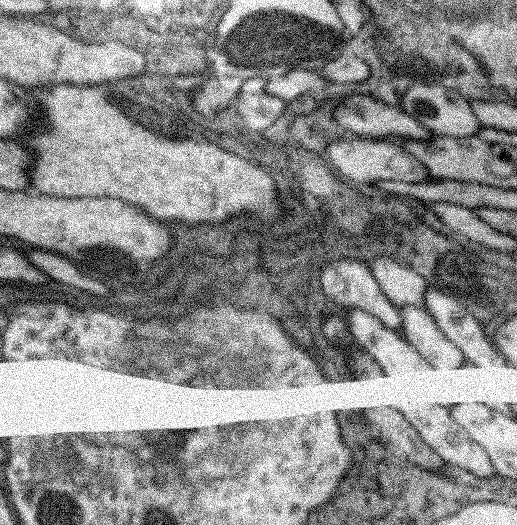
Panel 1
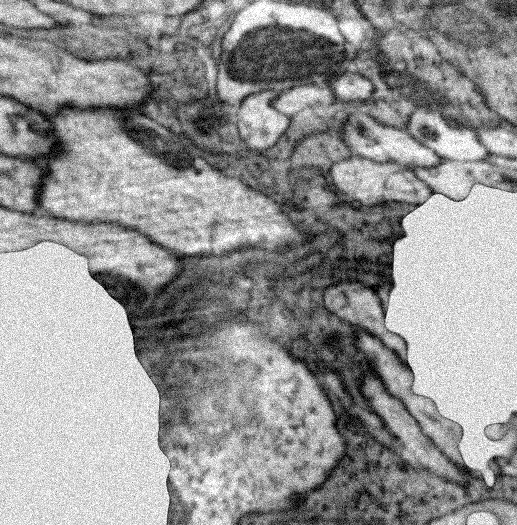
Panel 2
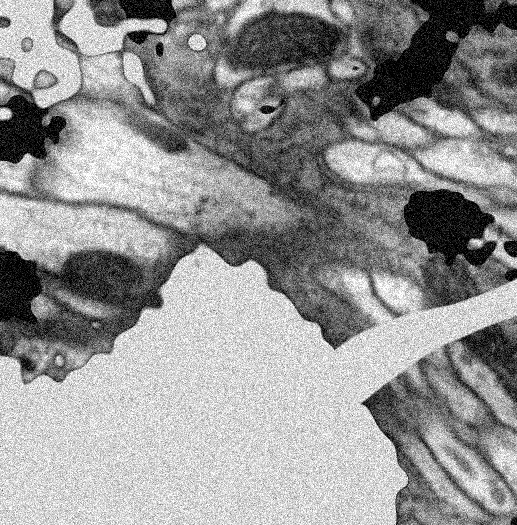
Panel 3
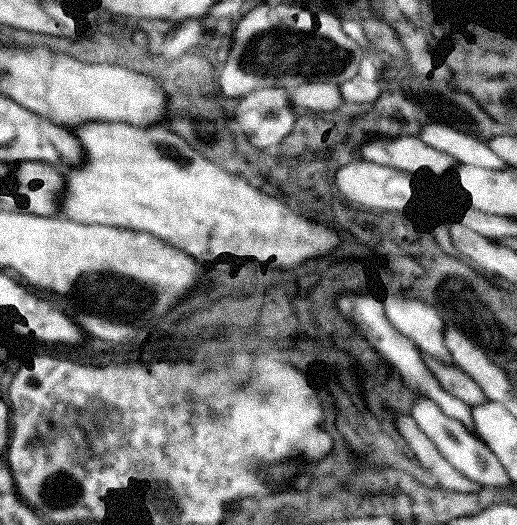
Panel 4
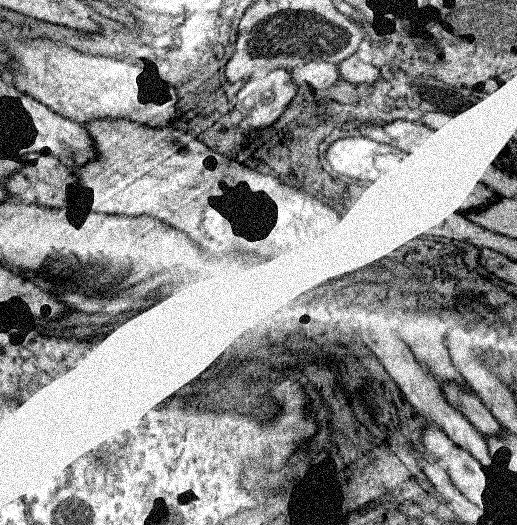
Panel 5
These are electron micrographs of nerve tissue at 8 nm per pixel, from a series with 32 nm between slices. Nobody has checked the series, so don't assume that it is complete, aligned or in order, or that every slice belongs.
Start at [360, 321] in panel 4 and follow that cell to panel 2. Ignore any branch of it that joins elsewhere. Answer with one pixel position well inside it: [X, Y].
[349, 300]

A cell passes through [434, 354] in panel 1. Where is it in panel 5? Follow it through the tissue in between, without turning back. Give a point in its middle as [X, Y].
[468, 404]

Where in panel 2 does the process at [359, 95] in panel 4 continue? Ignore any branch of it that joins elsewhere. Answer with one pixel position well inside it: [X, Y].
[350, 86]

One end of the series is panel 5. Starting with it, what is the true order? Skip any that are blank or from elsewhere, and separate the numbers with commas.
5, 4, 3, 2, 1

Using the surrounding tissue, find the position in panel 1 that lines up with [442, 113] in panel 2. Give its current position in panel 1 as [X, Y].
[442, 90]

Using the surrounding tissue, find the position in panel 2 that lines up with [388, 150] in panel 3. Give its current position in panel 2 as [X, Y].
[399, 173]

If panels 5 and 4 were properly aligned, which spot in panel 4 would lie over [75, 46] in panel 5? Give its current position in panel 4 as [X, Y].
[76, 60]

